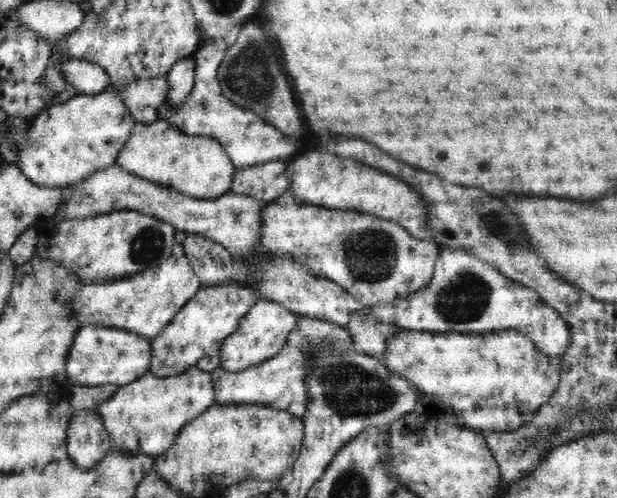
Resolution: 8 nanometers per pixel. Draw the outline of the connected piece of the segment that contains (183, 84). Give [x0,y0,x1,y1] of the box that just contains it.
[166,56,195,109]

